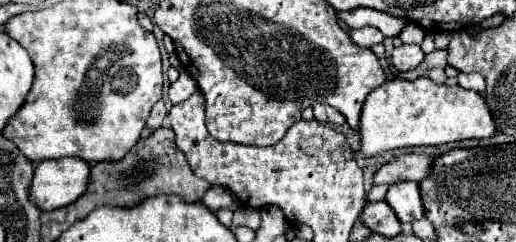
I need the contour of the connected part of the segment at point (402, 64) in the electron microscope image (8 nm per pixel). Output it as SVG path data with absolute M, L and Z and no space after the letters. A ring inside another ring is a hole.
M401 45L395 47L391 53L391 63L397 71L409 71L415 69L423 61L425 53L421 51L419 45Z

